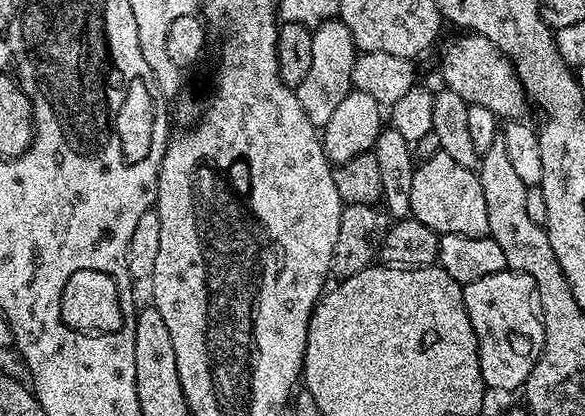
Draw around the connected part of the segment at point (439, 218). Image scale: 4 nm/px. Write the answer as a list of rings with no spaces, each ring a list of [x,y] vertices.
[[[440,150],[429,158],[422,158],[415,166],[411,184],[411,215],[412,218],[423,221],[423,225],[437,232],[438,236],[486,237],[489,234],[487,200],[483,197],[480,174],[472,167],[459,165],[459,161],[447,157],[447,153]]]

